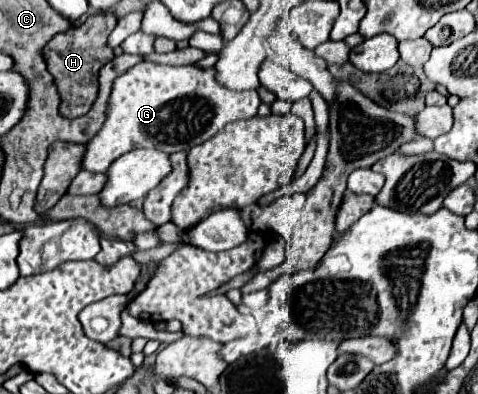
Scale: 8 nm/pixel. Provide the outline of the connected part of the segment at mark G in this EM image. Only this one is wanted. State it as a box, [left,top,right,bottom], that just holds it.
[82,61,260,173]

